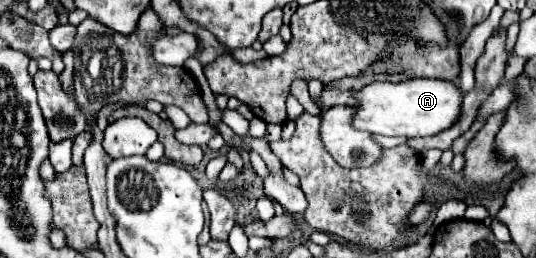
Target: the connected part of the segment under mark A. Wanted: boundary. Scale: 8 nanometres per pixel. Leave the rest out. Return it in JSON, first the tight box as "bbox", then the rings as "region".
{"bbox":[354,77,464,139],"region":[[[416,77],[402,83],[370,83],[356,93],[356,99],[360,103],[356,105],[354,127],[370,131],[374,135],[404,135],[410,139],[432,137],[450,129],[450,125],[458,121],[462,97],[464,93],[456,83],[442,79]]]}

